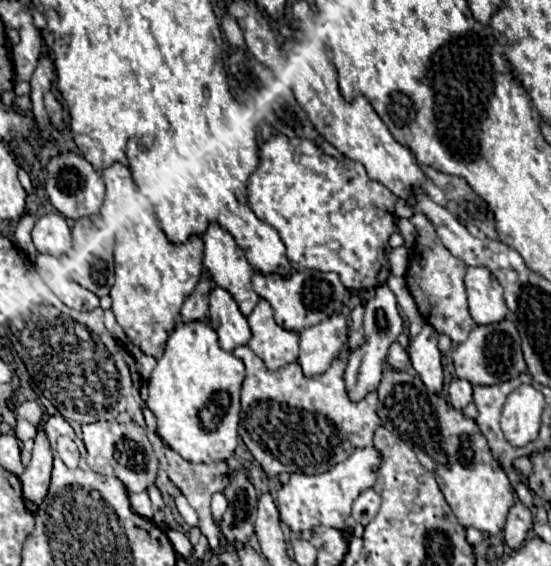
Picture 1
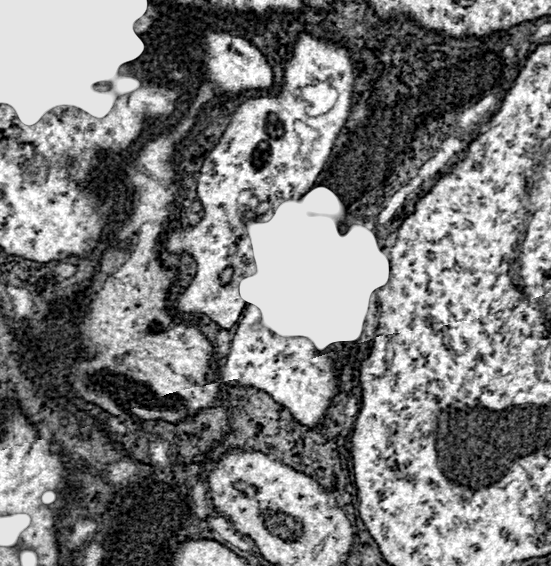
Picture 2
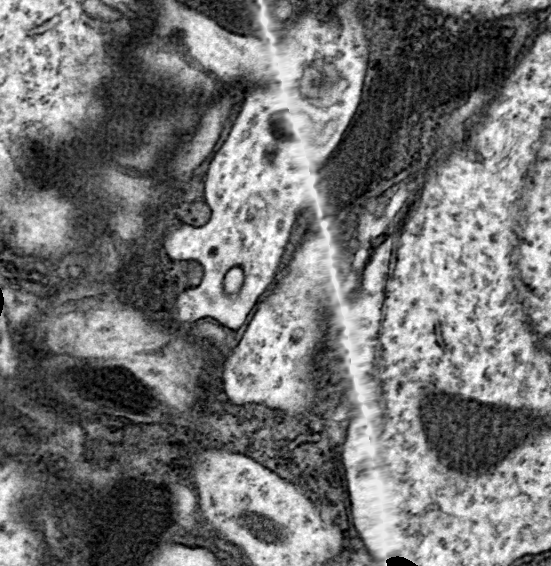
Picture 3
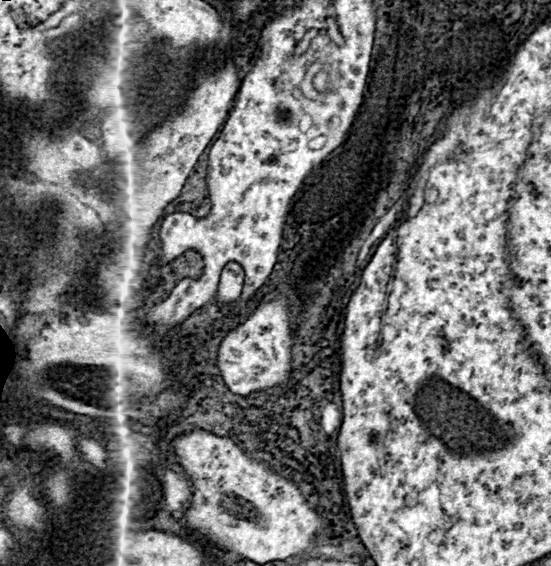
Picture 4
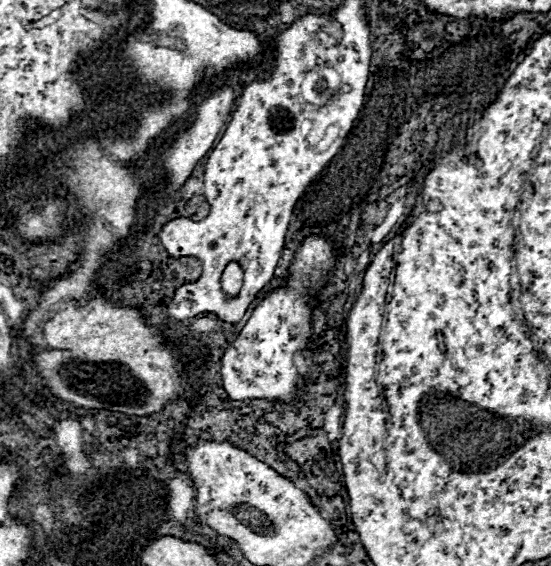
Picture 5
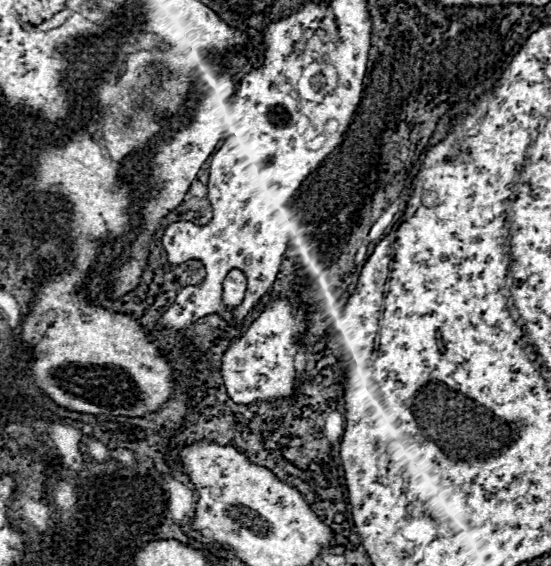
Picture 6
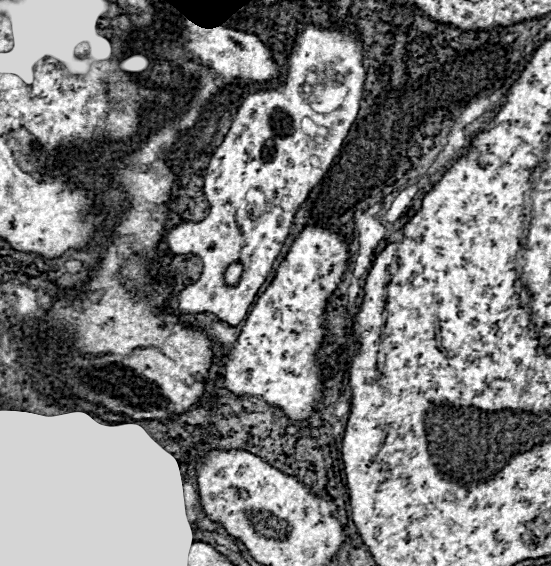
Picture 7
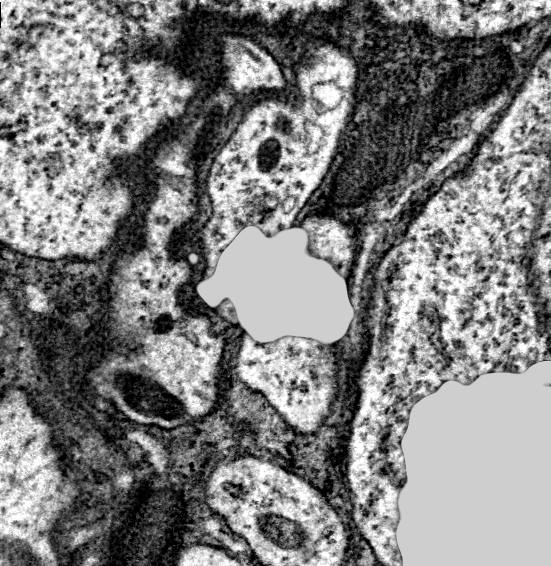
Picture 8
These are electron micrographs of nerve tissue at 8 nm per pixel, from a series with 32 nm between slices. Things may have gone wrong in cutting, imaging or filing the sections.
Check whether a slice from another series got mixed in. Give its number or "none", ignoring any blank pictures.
1

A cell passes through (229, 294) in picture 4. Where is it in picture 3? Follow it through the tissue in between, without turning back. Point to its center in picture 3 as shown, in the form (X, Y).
(233, 282)

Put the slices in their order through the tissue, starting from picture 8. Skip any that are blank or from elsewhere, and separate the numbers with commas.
8, 2, 7, 3, 5, 6, 4

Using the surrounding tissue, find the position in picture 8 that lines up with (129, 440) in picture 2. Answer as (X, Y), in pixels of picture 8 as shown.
(121, 443)

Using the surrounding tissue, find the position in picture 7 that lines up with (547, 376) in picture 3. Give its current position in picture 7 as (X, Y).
(548, 381)

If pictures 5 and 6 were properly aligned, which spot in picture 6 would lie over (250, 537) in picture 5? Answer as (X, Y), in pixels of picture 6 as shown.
(253, 541)

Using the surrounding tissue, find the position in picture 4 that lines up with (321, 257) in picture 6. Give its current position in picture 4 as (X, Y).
(325, 255)

